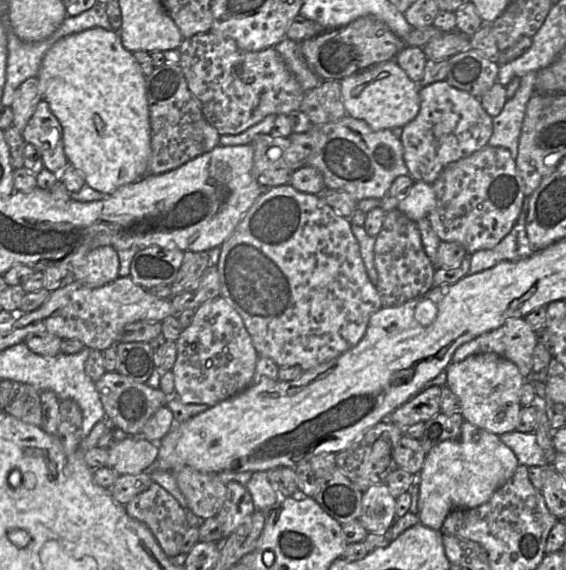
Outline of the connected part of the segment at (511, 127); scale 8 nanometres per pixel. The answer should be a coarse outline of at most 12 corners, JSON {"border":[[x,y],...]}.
{"border":[[537,73],[523,75],[513,97],[493,117],[488,145],[518,155]]}

